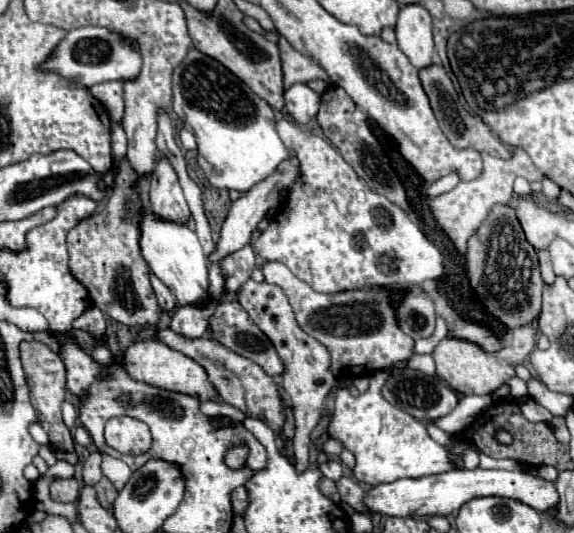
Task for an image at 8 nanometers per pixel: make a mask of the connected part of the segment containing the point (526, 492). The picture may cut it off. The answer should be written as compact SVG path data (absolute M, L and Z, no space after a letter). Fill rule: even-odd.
M451 469L447 473L439 473L435 477L419 477L419 479L399 479L387 485L375 485L365 491L363 503L371 513L391 515L391 517L429 517L429 515L451 515L463 503L475 497L509 497L517 499L535 511L547 511L557 505L557 491L553 483L535 477L527 471L487 471L487 469Z

